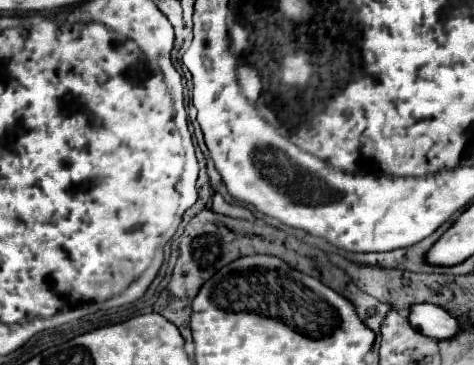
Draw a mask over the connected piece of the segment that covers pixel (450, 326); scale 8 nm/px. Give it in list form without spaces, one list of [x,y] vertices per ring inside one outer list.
[[[416,303],[410,305],[410,325],[432,337],[432,339],[450,339],[458,333],[458,321],[446,313],[440,305],[428,305],[428,303]]]

